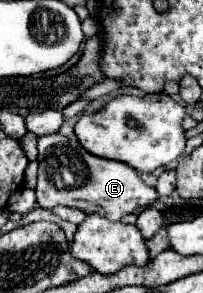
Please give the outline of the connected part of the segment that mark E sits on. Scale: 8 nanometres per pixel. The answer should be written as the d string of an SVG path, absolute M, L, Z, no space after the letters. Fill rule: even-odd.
M50 133L38 137L38 185L36 199L44 209L52 209L56 205L66 205L72 209L80 209L86 215L98 213L110 221L120 221L124 215L142 211L158 199L156 189L144 185L140 173L130 165L102 159L88 153L78 139L66 137L62 133Z

